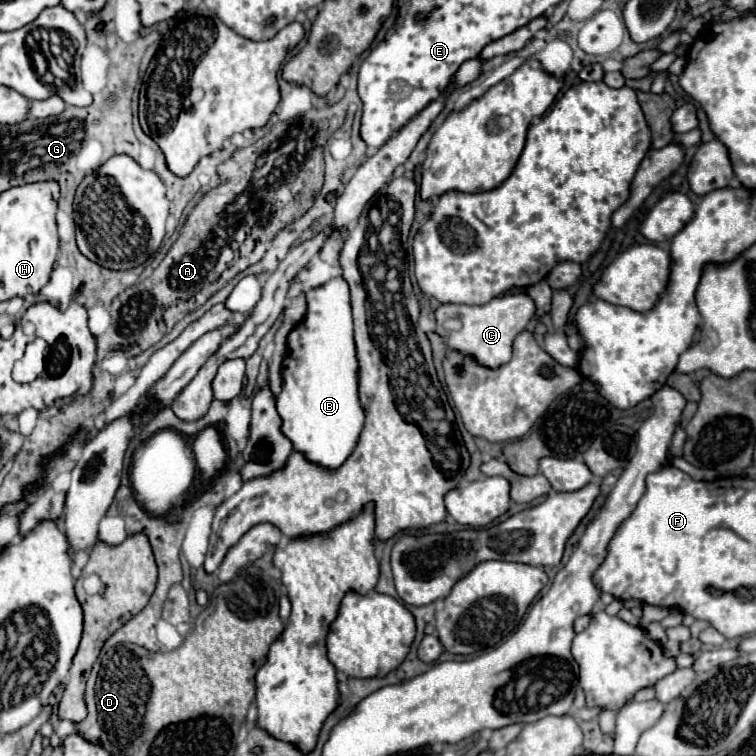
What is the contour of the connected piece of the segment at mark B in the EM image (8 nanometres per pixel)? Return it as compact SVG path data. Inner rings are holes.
M334 277L326 285L312 287L306 293L308 311L298 327L288 333L286 353L282 359L282 391L276 397L276 411L282 419L280 431L292 441L294 451L302 453L306 461L336 471L352 455L364 429L364 411L358 399L358 359L352 333L350 293L344 277Z

